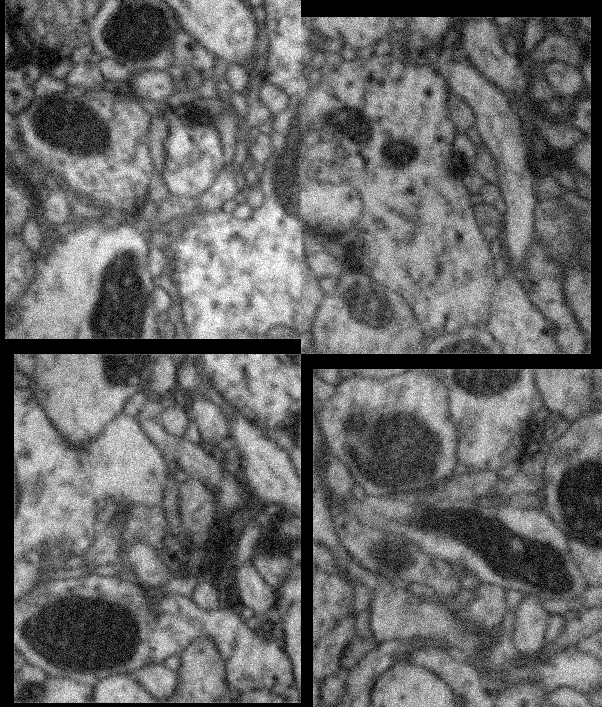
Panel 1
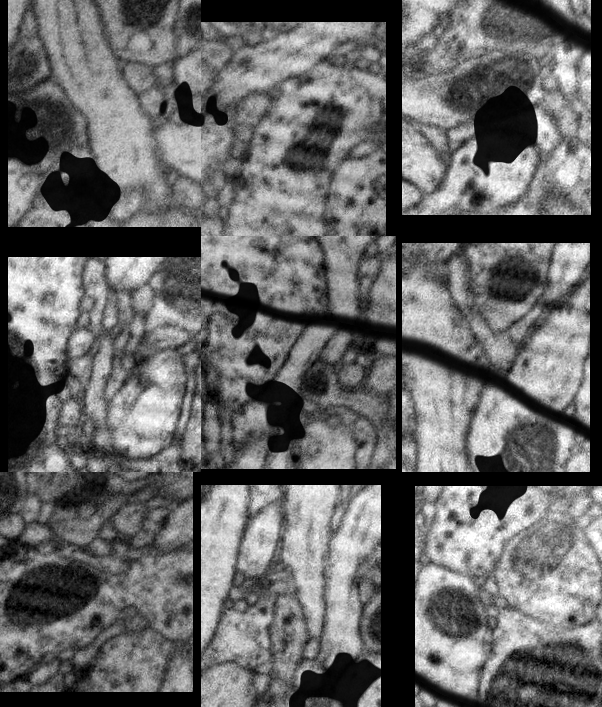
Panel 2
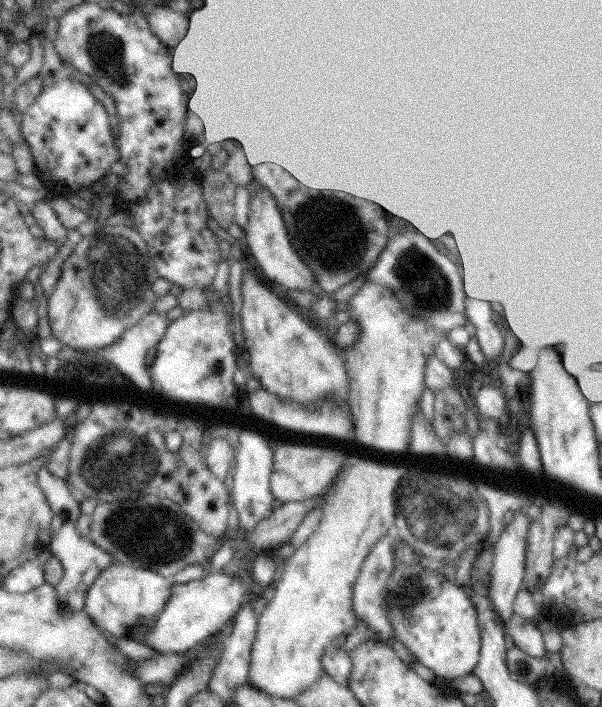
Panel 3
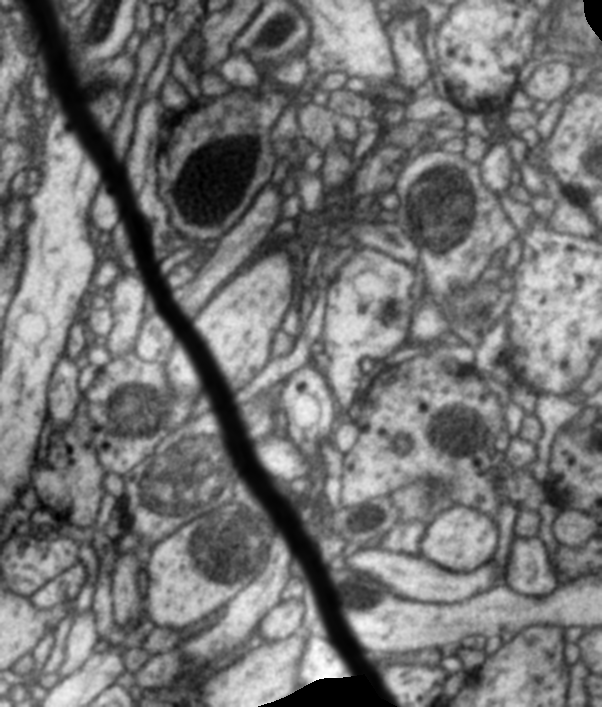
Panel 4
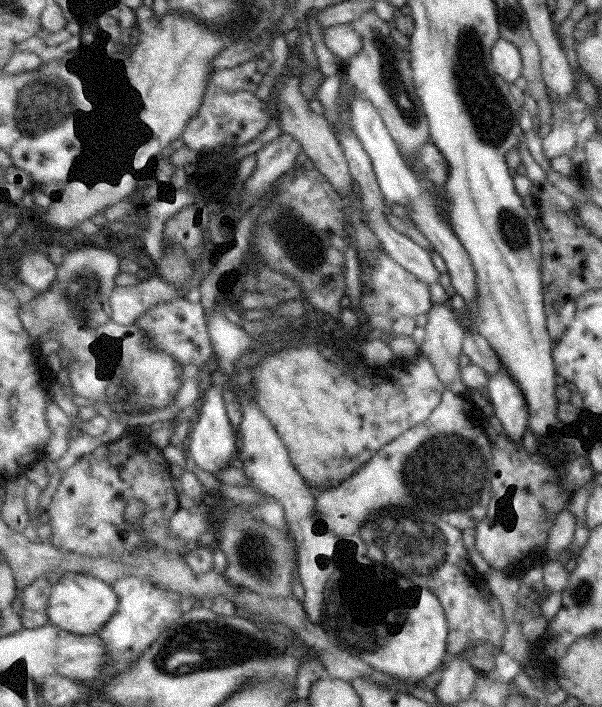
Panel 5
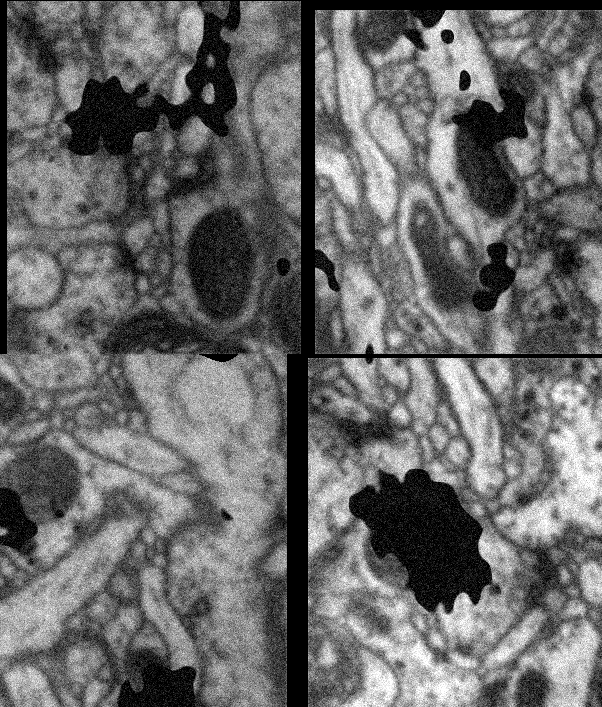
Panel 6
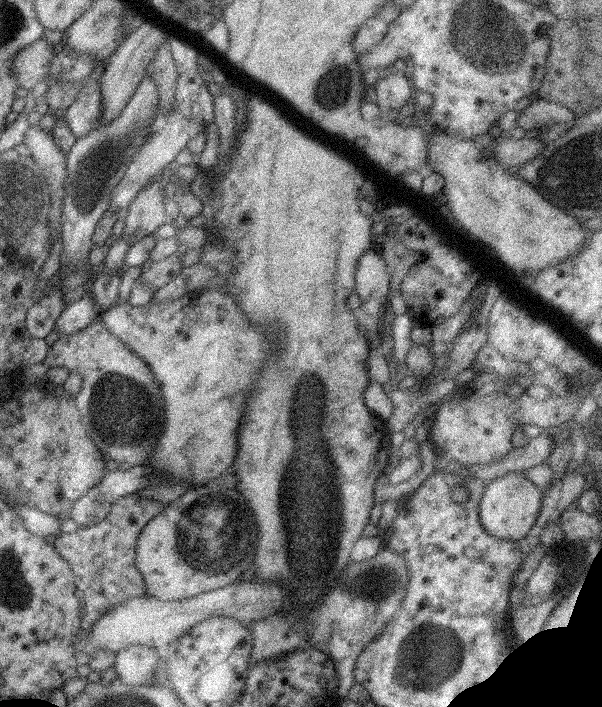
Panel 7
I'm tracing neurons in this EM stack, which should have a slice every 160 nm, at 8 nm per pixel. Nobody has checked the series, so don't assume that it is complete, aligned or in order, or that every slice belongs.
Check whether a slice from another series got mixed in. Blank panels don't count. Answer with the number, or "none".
none

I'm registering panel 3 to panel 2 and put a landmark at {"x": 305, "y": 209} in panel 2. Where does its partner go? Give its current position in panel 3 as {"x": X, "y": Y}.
{"x": 126, "y": 145}

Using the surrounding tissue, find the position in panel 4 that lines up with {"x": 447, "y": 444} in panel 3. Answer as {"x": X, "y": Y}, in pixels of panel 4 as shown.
{"x": 160, "y": 353}

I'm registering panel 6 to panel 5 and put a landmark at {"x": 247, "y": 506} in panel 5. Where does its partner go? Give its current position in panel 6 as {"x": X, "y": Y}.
{"x": 210, "y": 205}

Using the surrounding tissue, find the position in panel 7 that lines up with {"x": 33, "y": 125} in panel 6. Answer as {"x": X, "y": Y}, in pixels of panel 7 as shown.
{"x": 521, "y": 356}

